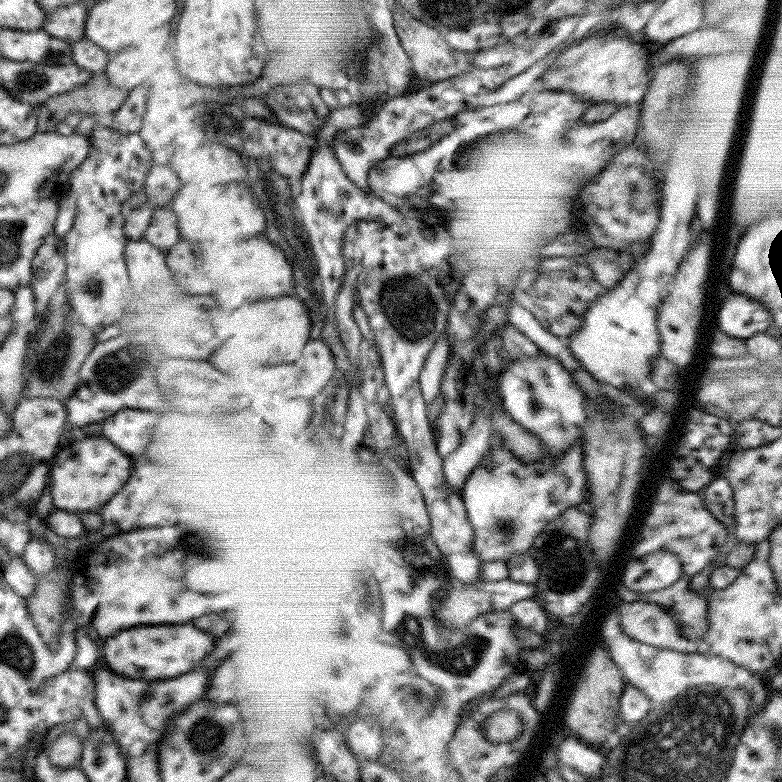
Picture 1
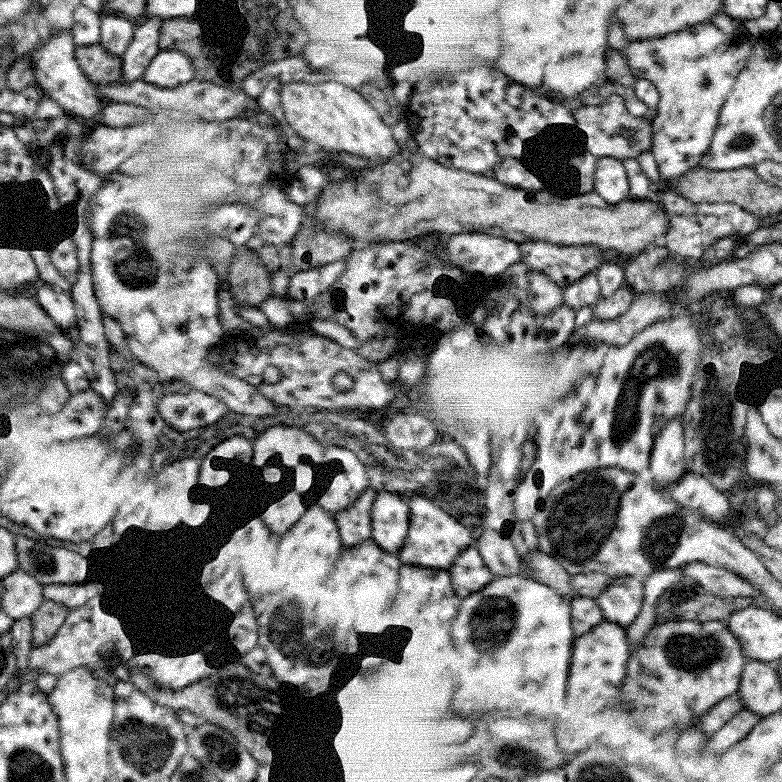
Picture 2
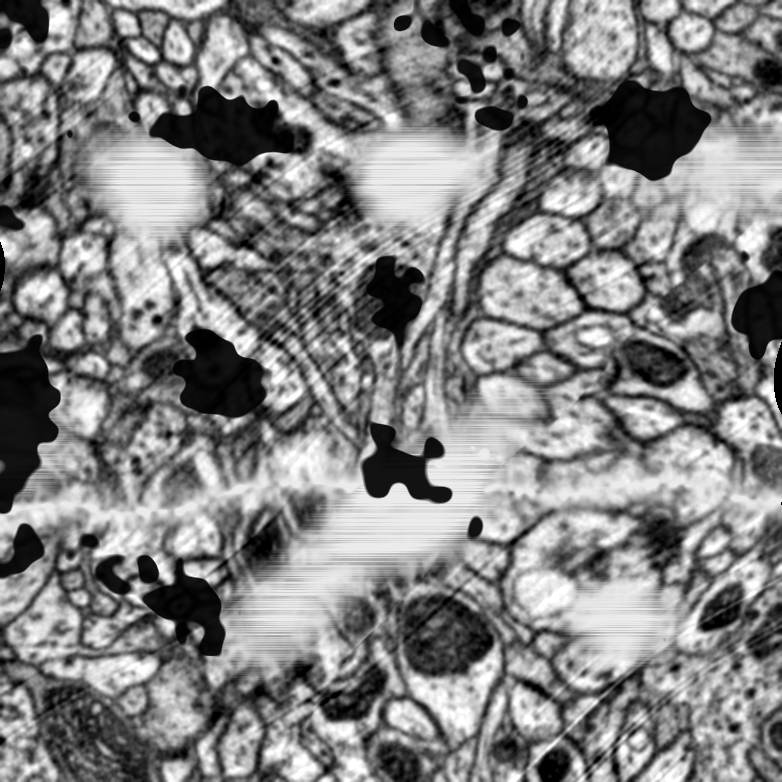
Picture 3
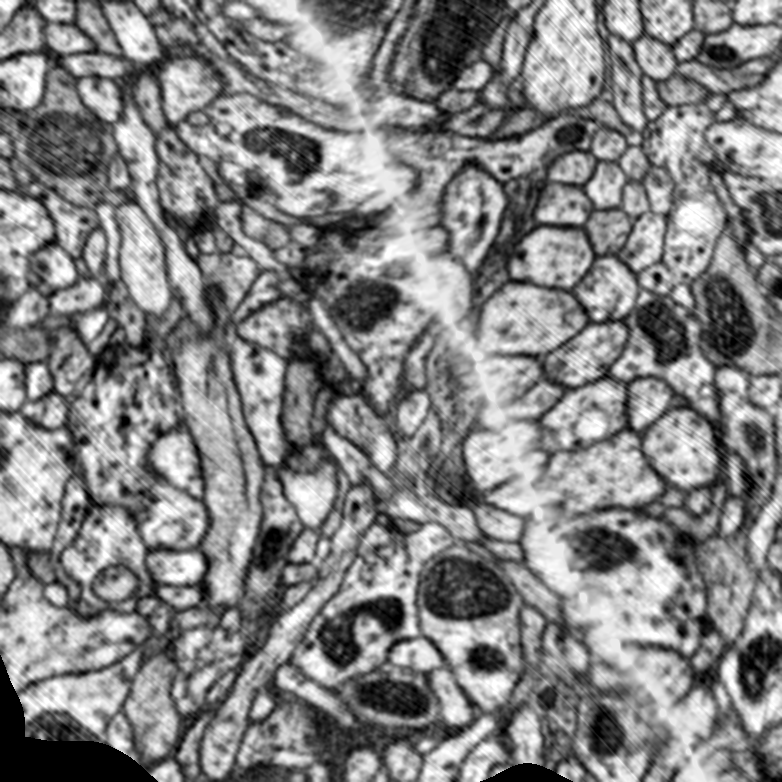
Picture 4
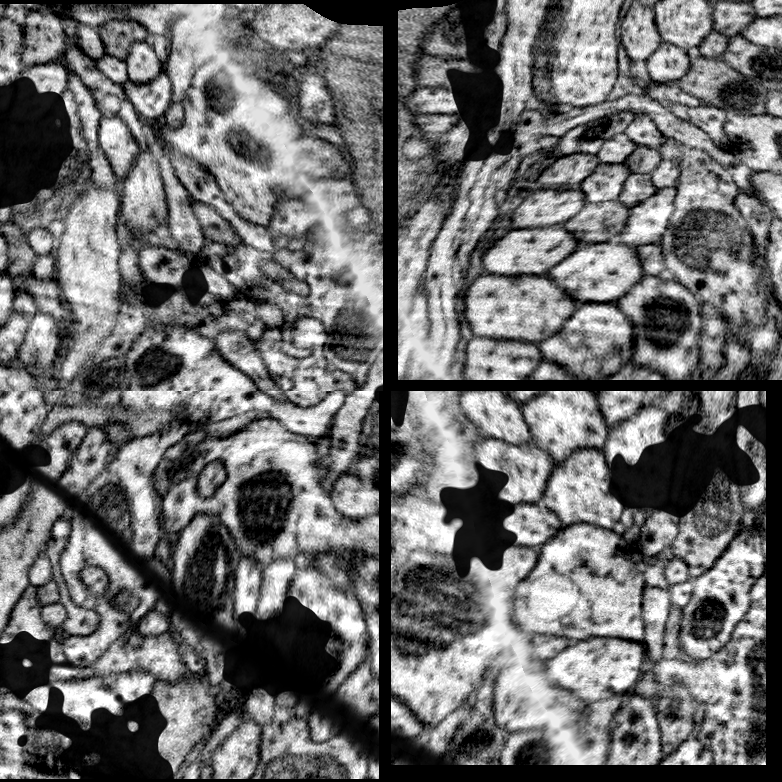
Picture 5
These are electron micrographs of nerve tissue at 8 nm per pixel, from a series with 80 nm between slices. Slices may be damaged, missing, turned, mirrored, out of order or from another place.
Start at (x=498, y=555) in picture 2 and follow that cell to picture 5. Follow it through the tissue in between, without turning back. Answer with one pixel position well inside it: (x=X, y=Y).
(x=510, y=566)

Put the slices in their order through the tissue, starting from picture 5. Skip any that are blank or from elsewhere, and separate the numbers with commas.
5, 3, 1, 4, 2

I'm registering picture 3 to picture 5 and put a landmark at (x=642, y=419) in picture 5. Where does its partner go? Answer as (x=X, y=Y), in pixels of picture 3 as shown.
(x=687, y=431)

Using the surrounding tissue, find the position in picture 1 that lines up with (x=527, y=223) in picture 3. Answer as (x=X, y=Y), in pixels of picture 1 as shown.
(x=268, y=257)

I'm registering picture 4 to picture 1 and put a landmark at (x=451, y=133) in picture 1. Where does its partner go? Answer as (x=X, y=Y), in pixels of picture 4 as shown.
(x=302, y=116)

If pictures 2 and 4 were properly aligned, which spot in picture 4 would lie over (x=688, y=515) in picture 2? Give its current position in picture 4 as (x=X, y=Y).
(x=459, y=677)

